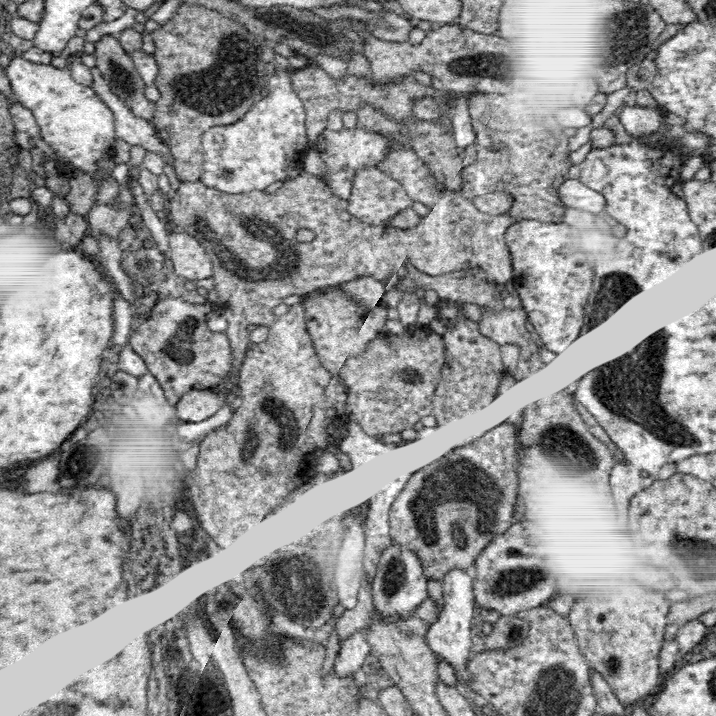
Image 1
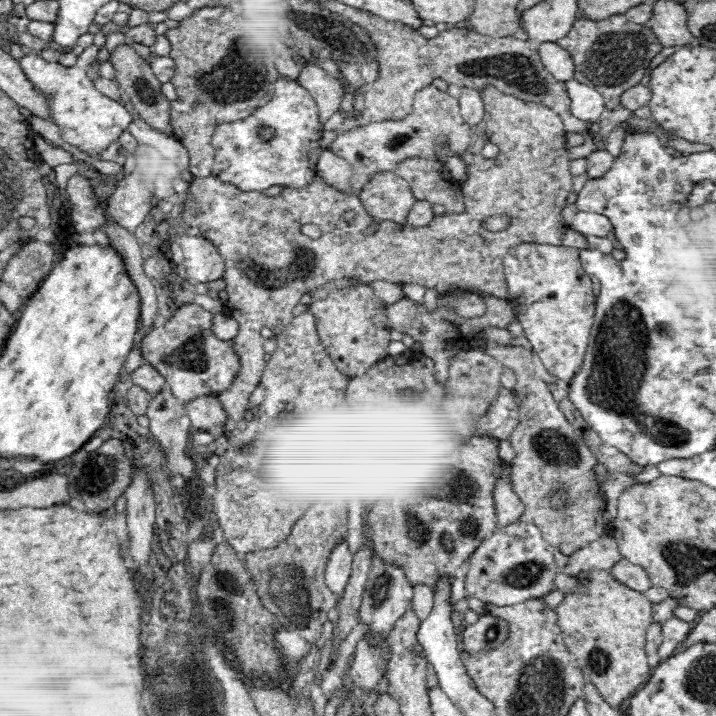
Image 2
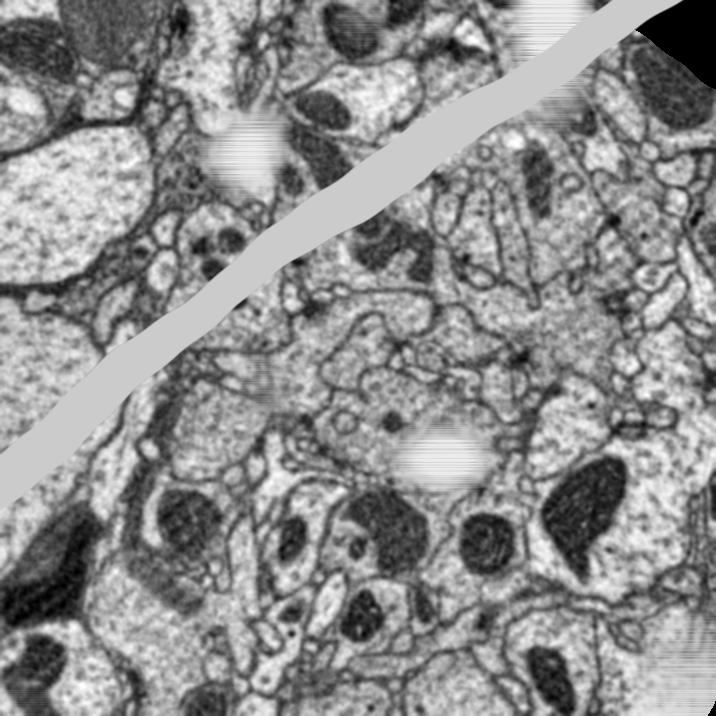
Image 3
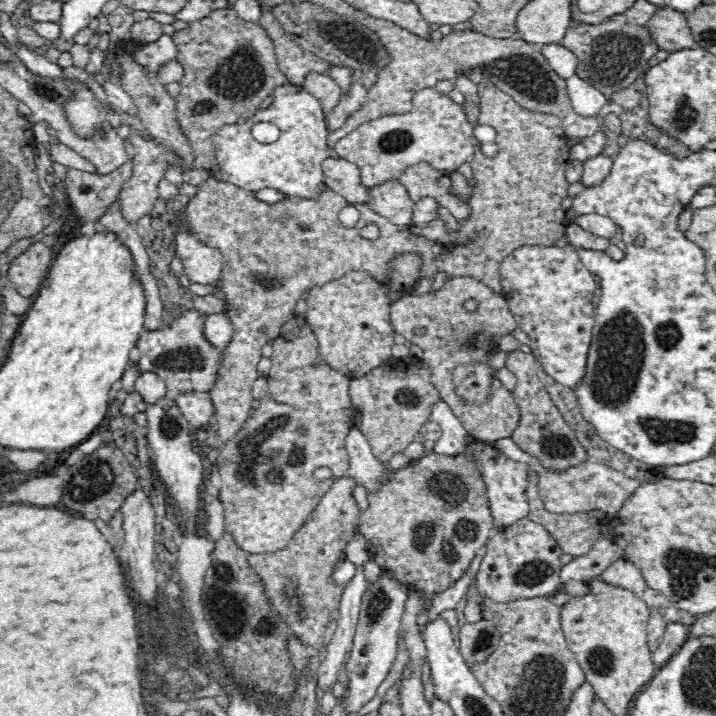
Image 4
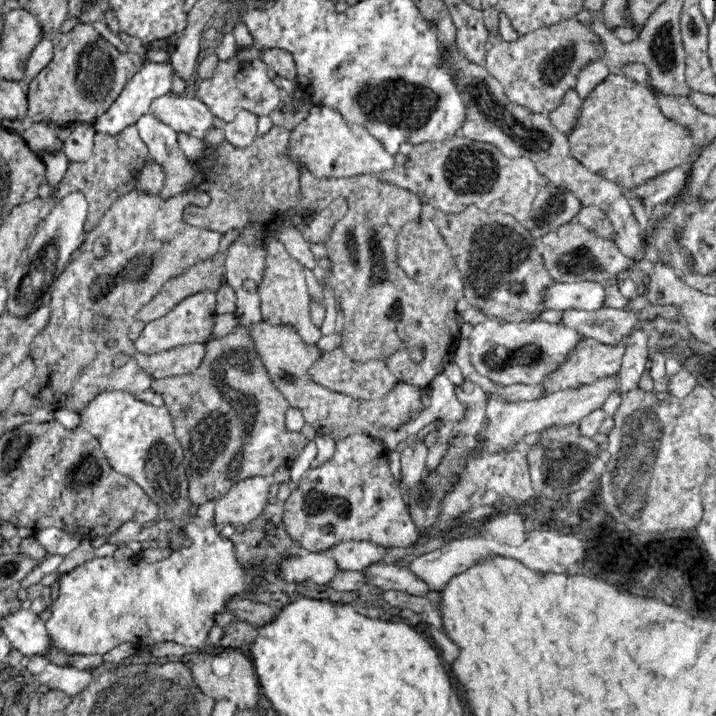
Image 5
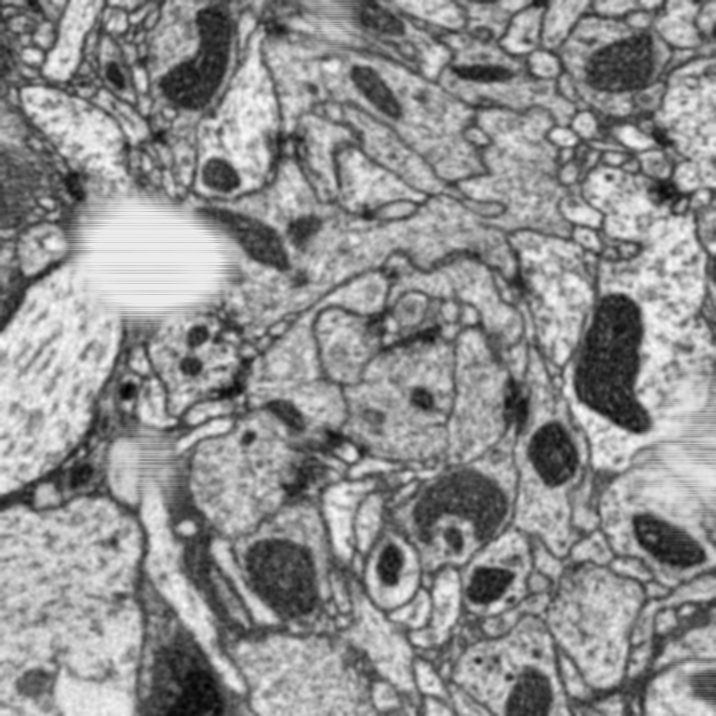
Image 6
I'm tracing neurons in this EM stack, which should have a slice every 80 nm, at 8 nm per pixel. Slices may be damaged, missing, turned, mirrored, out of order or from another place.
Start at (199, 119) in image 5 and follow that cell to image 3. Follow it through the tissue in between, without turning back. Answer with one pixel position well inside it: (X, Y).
(659, 308)

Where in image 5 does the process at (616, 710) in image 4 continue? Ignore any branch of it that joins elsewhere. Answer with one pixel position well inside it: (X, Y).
(621, 134)

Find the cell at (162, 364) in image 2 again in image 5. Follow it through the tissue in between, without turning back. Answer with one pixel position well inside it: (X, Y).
(355, 496)

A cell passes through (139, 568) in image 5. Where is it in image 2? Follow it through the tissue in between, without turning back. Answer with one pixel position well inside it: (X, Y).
(88, 120)

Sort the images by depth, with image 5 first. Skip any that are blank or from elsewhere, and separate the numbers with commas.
5, 3, 6, 1, 2, 4

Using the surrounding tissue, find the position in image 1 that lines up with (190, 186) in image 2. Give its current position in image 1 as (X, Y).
(179, 187)

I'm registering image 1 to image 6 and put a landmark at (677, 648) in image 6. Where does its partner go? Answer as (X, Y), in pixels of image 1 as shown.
(706, 651)

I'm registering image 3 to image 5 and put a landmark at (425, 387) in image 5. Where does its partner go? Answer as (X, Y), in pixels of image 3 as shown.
(311, 417)

